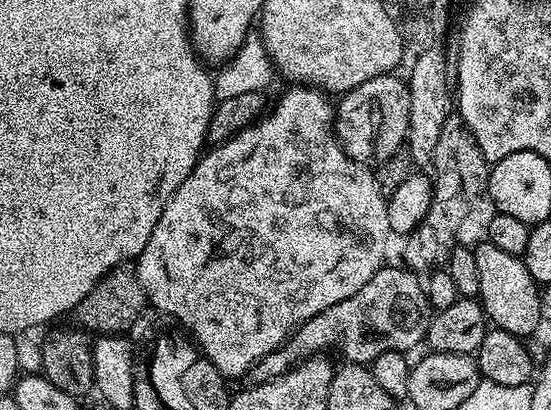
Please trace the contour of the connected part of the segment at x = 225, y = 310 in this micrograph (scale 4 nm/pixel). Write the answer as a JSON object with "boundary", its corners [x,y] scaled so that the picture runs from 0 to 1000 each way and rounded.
{"boundary":[[[526,210],[499,254],[495,246],[486,278],[448,302],[445,312],[361,380],[358,405],[345,417],[341,434],[334,434],[319,473],[312,473],[312,483],[298,502],[298,522],[290,522],[290,541],[283,541],[276,580],[269,580],[269,600],[261,600],[261,610],[250,622],[250,685],[270,749],[289,751],[301,771],[318,771],[347,810],[343,817],[363,851],[365,866],[381,878],[385,893],[392,893],[392,902],[412,922],[445,920],[446,905],[472,873],[519,837],[535,800],[543,800],[554,780],[595,756],[595,746],[610,746],[610,737],[639,727],[639,717],[646,717],[646,707],[653,707],[653,698],[661,698],[661,688],[668,688],[668,678],[675,678],[675,668],[688,663],[702,641],[701,602],[711,585],[704,546],[702,471],[682,444],[677,417],[662,400],[632,385],[632,376],[613,349],[603,310],[610,263],[592,244],[597,244],[593,227],[579,217]]]}

